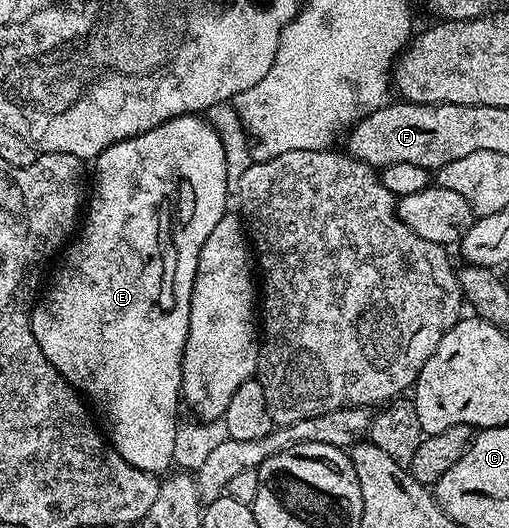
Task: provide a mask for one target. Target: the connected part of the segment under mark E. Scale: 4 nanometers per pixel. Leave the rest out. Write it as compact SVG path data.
M201 114L178 115L144 133L133 135L119 143L113 143L111 147L97 155L92 166L94 166L94 192L91 195L89 192L88 206L85 208L80 230L73 242L65 248L66 256L63 257L62 264L59 265L58 272L55 273L54 280L50 283L50 288L48 288L48 283L45 290L41 292L40 298L35 302L30 313L30 328L36 337L36 345L40 345L44 357L52 361L54 368L70 382L75 391L85 396L91 404L94 402L102 410L102 419L106 422L104 431L108 436L109 446L113 447L116 453L120 453L120 457L124 457L128 465L136 469L151 473L159 473L158 471L166 473L171 470L174 463L174 446L180 426L178 403L180 407L182 358L188 337L192 285L198 272L200 249L204 249L204 241L208 241L208 233L216 229L220 217L228 213L226 194L229 191L231 194L232 191L232 184L226 179L224 145L216 129Z

